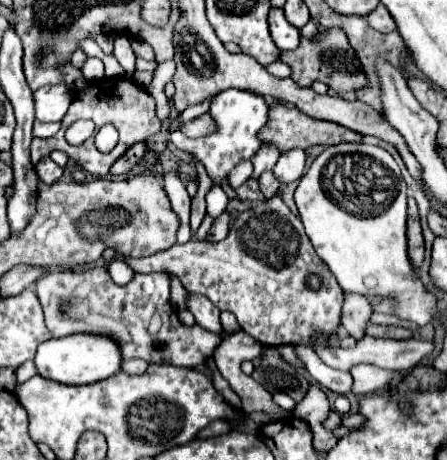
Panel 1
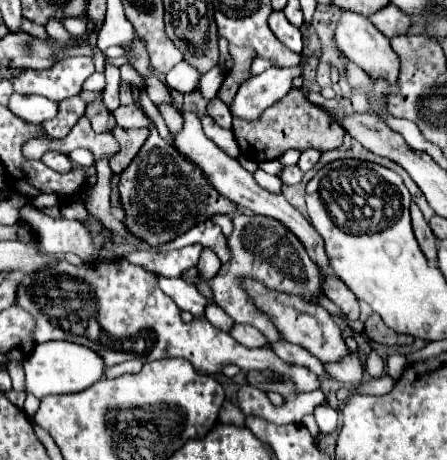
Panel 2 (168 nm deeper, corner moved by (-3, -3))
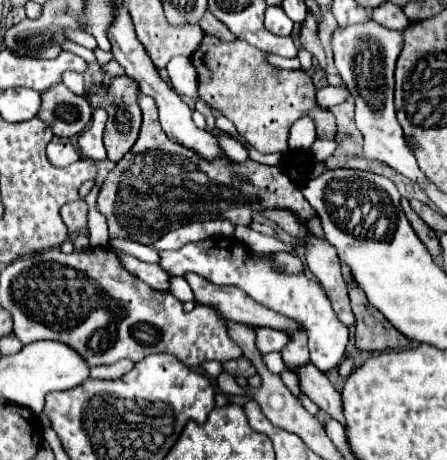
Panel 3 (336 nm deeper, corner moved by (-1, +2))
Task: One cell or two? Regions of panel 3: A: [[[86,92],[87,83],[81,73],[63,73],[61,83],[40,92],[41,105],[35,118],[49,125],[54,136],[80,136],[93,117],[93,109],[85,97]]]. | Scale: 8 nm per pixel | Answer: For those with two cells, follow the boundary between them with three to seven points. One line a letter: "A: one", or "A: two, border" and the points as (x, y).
A: two, border (61, 83), (77, 94), (84, 96)

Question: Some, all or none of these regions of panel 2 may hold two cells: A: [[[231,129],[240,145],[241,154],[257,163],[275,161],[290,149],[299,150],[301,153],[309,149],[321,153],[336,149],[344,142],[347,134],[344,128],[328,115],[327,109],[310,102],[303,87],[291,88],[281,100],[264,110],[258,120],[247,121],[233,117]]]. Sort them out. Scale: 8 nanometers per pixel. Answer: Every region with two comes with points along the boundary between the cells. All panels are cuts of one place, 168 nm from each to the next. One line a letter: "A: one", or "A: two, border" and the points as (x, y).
A: one

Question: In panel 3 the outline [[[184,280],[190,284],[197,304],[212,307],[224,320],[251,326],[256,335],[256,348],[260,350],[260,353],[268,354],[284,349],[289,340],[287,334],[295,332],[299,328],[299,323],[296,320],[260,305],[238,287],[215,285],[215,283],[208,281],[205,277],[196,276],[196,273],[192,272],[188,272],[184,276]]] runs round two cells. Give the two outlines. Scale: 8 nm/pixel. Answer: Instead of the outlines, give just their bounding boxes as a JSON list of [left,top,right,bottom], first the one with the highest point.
[[184,272,299,334],[251,326,288,354]]

